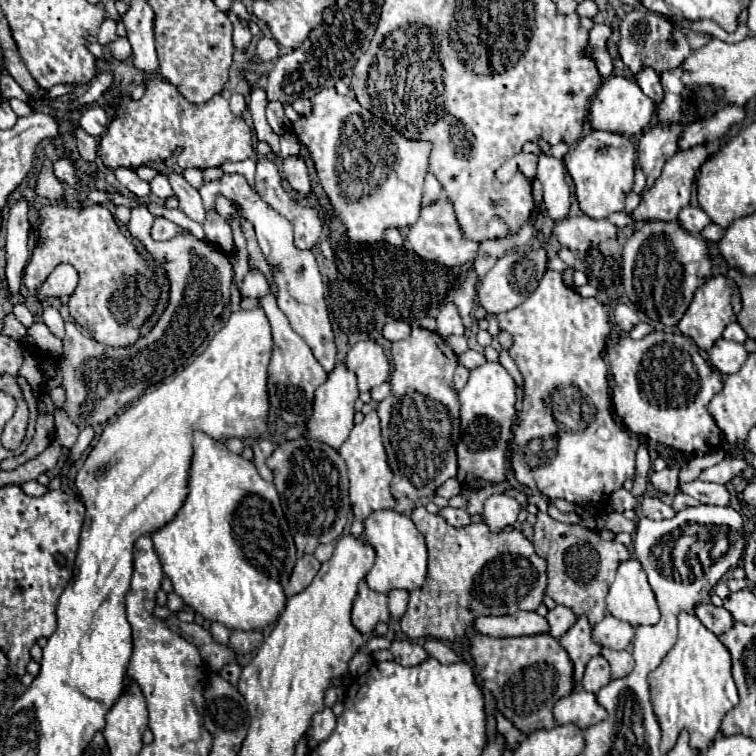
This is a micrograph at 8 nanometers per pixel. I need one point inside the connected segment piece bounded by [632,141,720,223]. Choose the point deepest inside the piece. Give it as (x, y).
(672, 190)

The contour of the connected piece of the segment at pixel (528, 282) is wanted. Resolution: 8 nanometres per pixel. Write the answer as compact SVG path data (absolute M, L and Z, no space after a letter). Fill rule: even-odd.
M544 249L538 251L514 251L496 261L496 265L484 275L480 287L478 287L478 303L486 309L490 315L498 315L510 309L516 309L522 305L538 287L540 277L546 271L546 253Z

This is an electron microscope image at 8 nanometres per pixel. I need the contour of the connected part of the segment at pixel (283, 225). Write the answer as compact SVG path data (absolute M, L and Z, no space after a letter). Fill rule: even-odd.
M226 173L218 183L206 183L202 189L204 199L212 199L214 195L218 195L218 191L224 193L224 197L232 199L234 203L238 203L242 217L254 225L260 251L266 257L266 263L272 269L272 281L278 287L278 295L276 295L278 307L290 319L292 329L308 343L308 347L312 349L314 357L324 367L324 371L330 373L336 365L336 361L334 361L336 359L336 347L334 347L334 333L332 333L332 325L330 325L328 309L326 309L326 301L324 301L324 283L322 283L314 253L310 249L302 251L294 245L290 221L286 217L282 217L276 209L272 209L260 197L260 193L248 183L248 179L244 175Z

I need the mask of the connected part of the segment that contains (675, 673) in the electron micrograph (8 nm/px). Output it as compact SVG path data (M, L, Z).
M680 613L678 619L680 631L674 647L648 675L650 701L662 729L660 751L664 755L674 747L682 729L690 733L690 747L694 751L706 751L716 737L724 715L738 705L738 691L730 673L728 649L698 621L694 613Z

